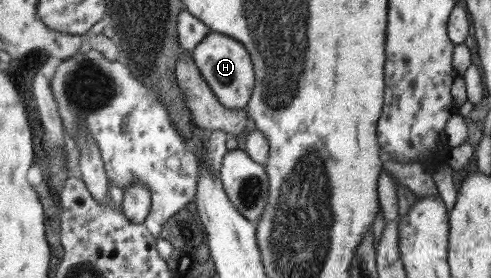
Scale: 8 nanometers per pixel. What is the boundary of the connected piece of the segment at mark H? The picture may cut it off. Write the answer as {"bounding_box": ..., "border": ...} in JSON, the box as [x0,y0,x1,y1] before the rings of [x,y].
{"bounding_box":[192,32,254,110],"border":[[[210,32],[196,46],[196,49],[193,49],[192,56],[204,79],[226,107],[235,110],[248,107],[252,97],[254,75],[252,75],[251,53],[248,53],[247,46],[243,42],[223,33]]]}

